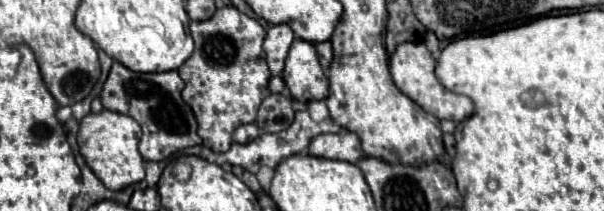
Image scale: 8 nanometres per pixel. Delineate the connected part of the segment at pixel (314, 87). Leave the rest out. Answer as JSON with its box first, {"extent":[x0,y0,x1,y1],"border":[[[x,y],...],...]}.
{"extent":[283,40,329,102],"border":[[[295,40],[285,60],[283,80],[293,98],[299,102],[325,100],[329,94],[329,80],[319,64],[315,46],[305,40]]]}

